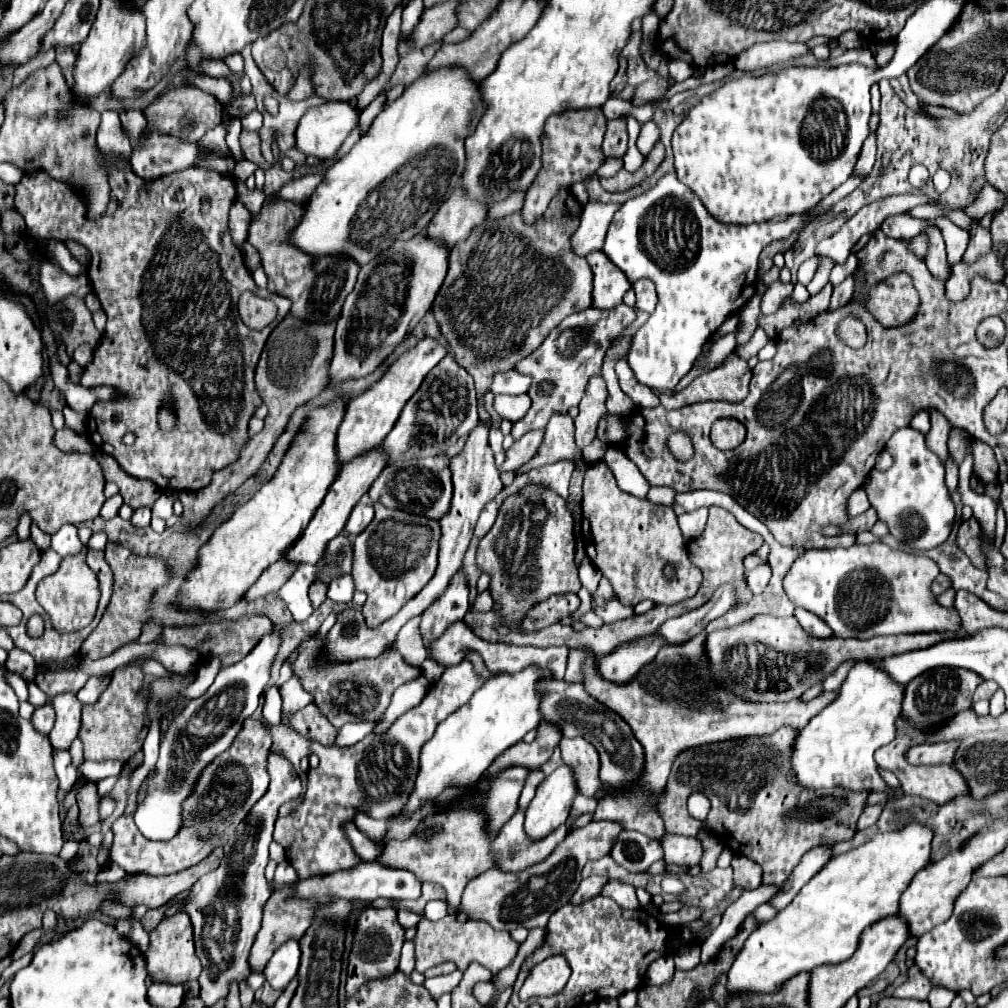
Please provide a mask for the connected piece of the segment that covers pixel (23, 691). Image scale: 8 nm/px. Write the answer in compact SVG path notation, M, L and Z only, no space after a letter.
M9 671L5 674L6 680L10 682L10 686L14 688L14 692L16 692L16 696L20 698L20 700L28 700L28 685L22 678L18 678L18 676L14 676L14 673Z

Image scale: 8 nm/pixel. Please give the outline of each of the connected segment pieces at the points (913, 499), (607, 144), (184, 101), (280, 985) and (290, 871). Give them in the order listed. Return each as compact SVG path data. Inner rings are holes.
M900 428L892 434L886 450L894 458L894 464L886 472L872 470L864 482L870 506L878 512L878 520L884 522L890 534L916 550L930 550L946 542L950 536L950 522L954 524L956 510L950 492L944 484L944 464L926 446L924 434L914 428Z
M624 118L608 122L608 130L606 130L602 148L604 148L604 154L608 158L622 158L626 154L626 150L628 150L628 134L626 134Z
M198 88L168 90L142 112L148 114L150 126L154 126L166 134L174 134L188 142L198 142L202 138L202 134L206 134L206 130L210 130L222 122L222 104L214 96L210 96Z
M290 940L290 942L284 942L274 952L274 956L264 968L264 974L274 990L284 990L288 982L296 976L298 966L300 966L300 946L298 946L298 940Z
M287 860L278 864L273 878L273 883L275 887L292 883L296 881L296 879L296 870L292 868L292 865Z

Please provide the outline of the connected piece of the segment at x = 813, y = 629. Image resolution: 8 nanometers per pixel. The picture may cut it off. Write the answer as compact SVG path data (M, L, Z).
M796 608L794 610L794 616L796 616L796 620L800 622L800 626L808 632L808 634L812 634L812 636L816 636L816 638L828 638L828 636L832 636L832 630L826 626L826 622L822 620L822 618L818 618L816 614L810 614L808 610L802 610L802 608Z

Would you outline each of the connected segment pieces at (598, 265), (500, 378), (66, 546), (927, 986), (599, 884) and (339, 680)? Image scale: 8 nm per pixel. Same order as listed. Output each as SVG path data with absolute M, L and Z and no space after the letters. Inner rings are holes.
M590 252L586 256L594 272L594 290L592 290L592 308L614 308L622 304L624 294L632 288L628 276L606 258L604 252Z
M516 370L496 374L494 382L492 382L492 394L518 396L518 394L526 394L528 388L530 388L530 376L524 376L520 372L516 372Z
M66 524L62 526L60 530L56 530L52 534L52 550L58 552L62 558L64 556L74 556L82 550L82 542L78 540L78 534L76 534L76 526L72 524Z
M912 966L912 968L908 970L908 980L906 980L906 984L900 986L900 988L896 988L892 996L902 998L900 994L906 994L906 996L910 996L910 998L926 1000L928 994L930 994L930 990L932 990L932 984L922 976L922 972L920 972L916 966ZM908 984L910 984L910 986L908 986Z
M602 876L584 878L570 902L572 902L572 904L582 904L582 902L586 902L586 900L590 900L590 898L596 898L596 896L602 892L602 888L604 888L606 882L608 882L608 878L602 878Z
M314 634L306 636L298 644L298 656L290 666L292 674L300 678L302 688L312 694L312 702L336 728L342 728L348 722L378 720L386 712L394 690L420 676L420 670L406 664L394 648L386 650L386 654L380 654L378 658L360 658L358 662L344 662L342 666L326 666L326 670L314 670L314 658L318 658L318 650L322 650L322 642L324 638L316 638Z

